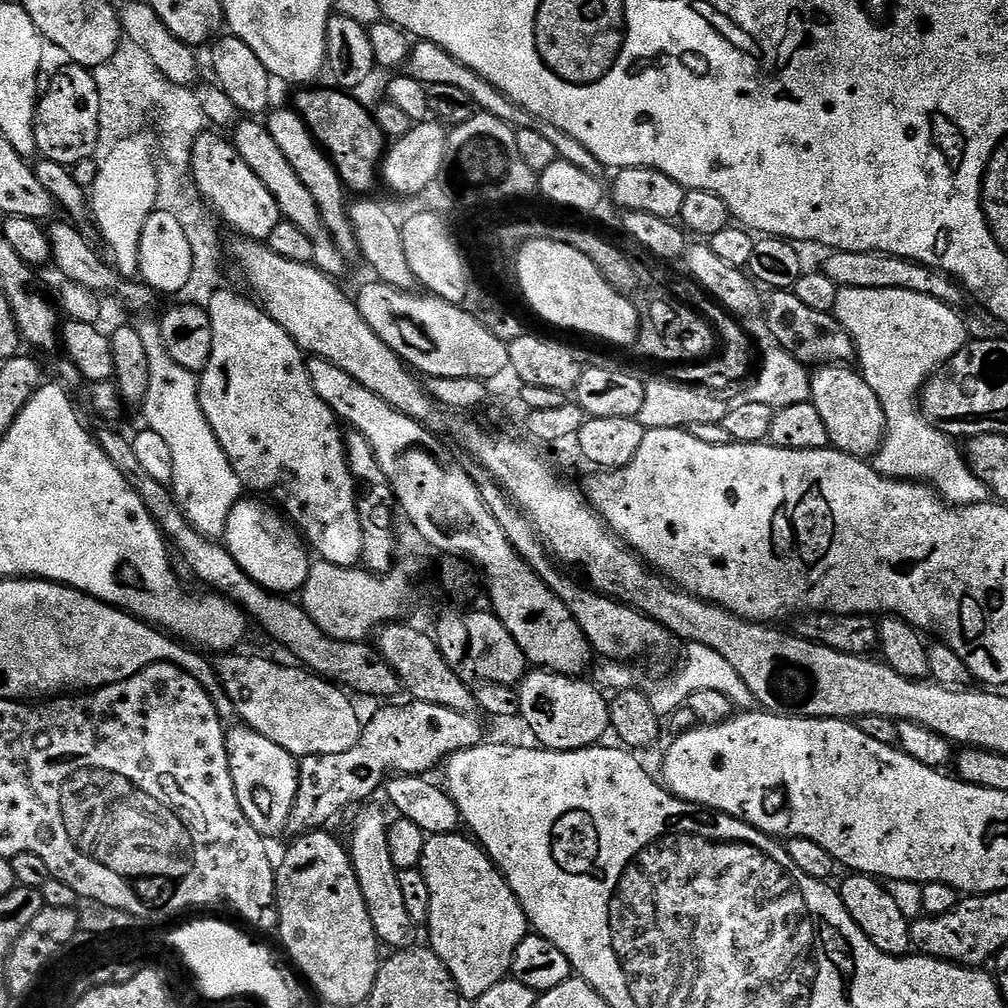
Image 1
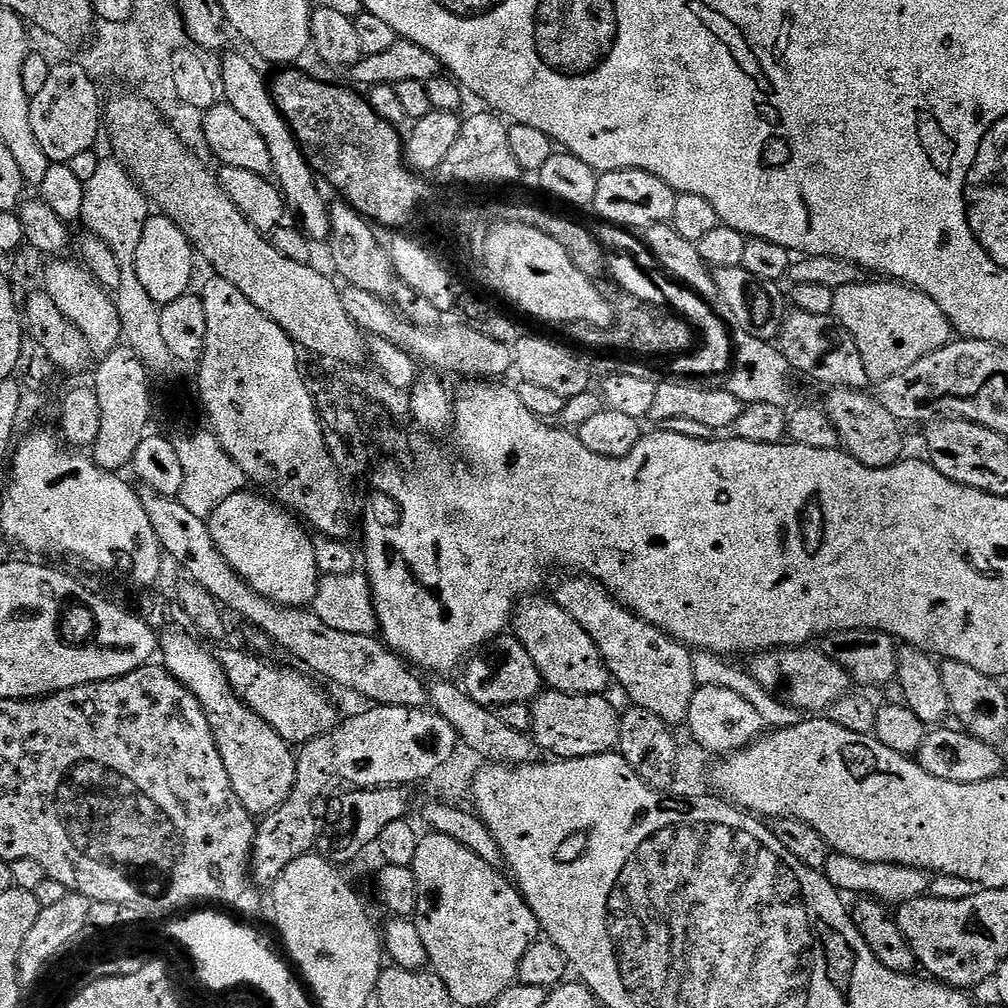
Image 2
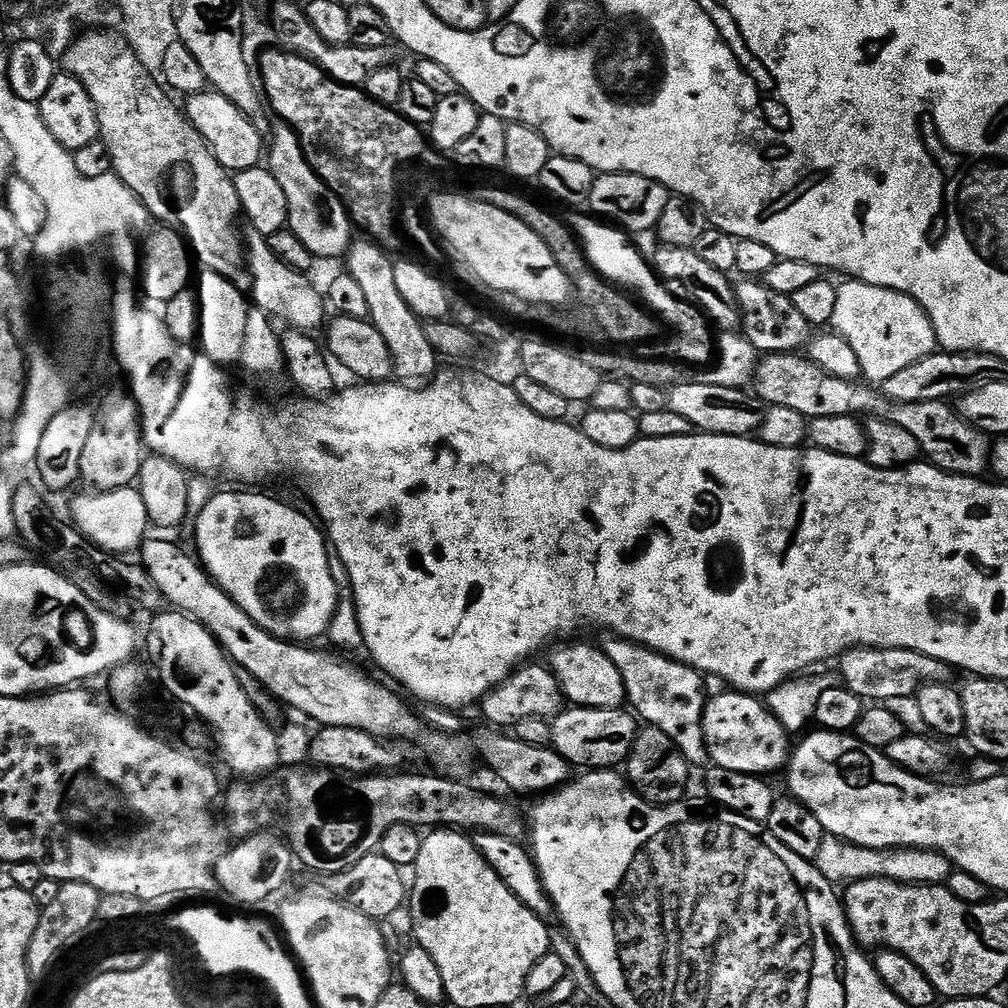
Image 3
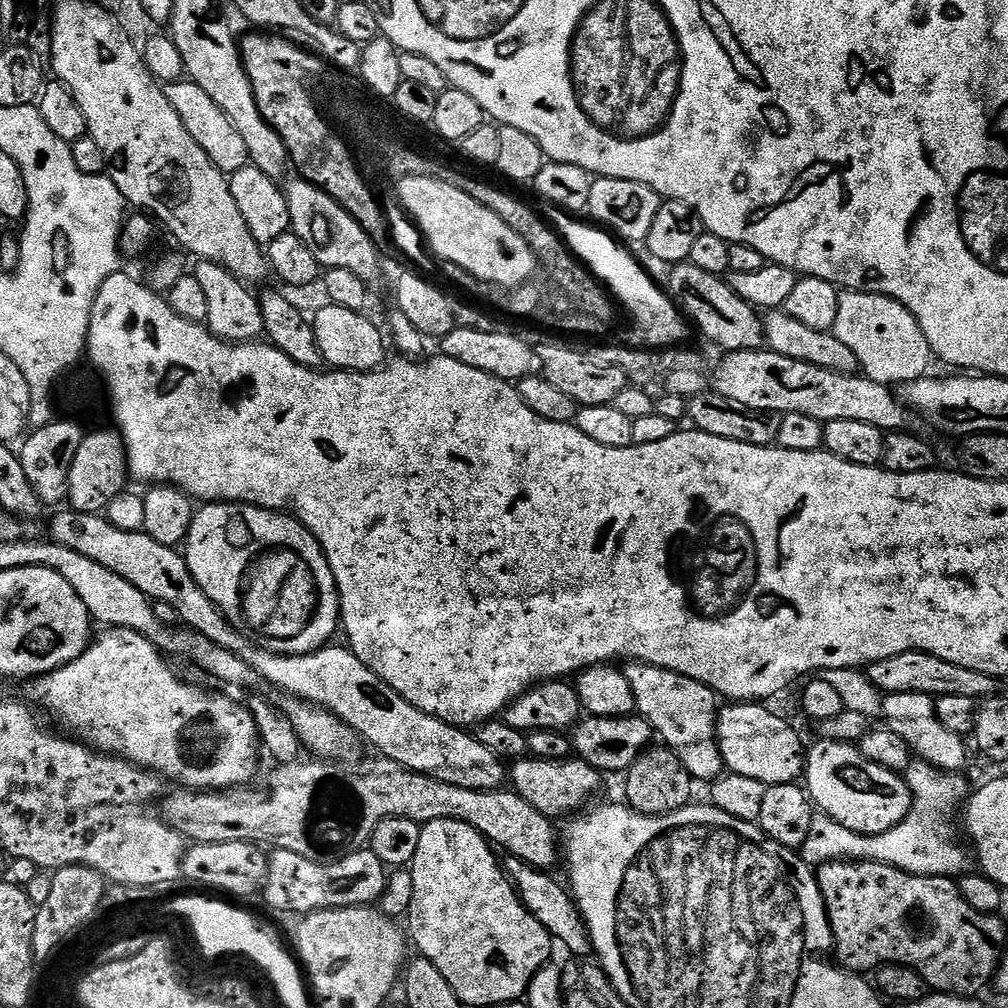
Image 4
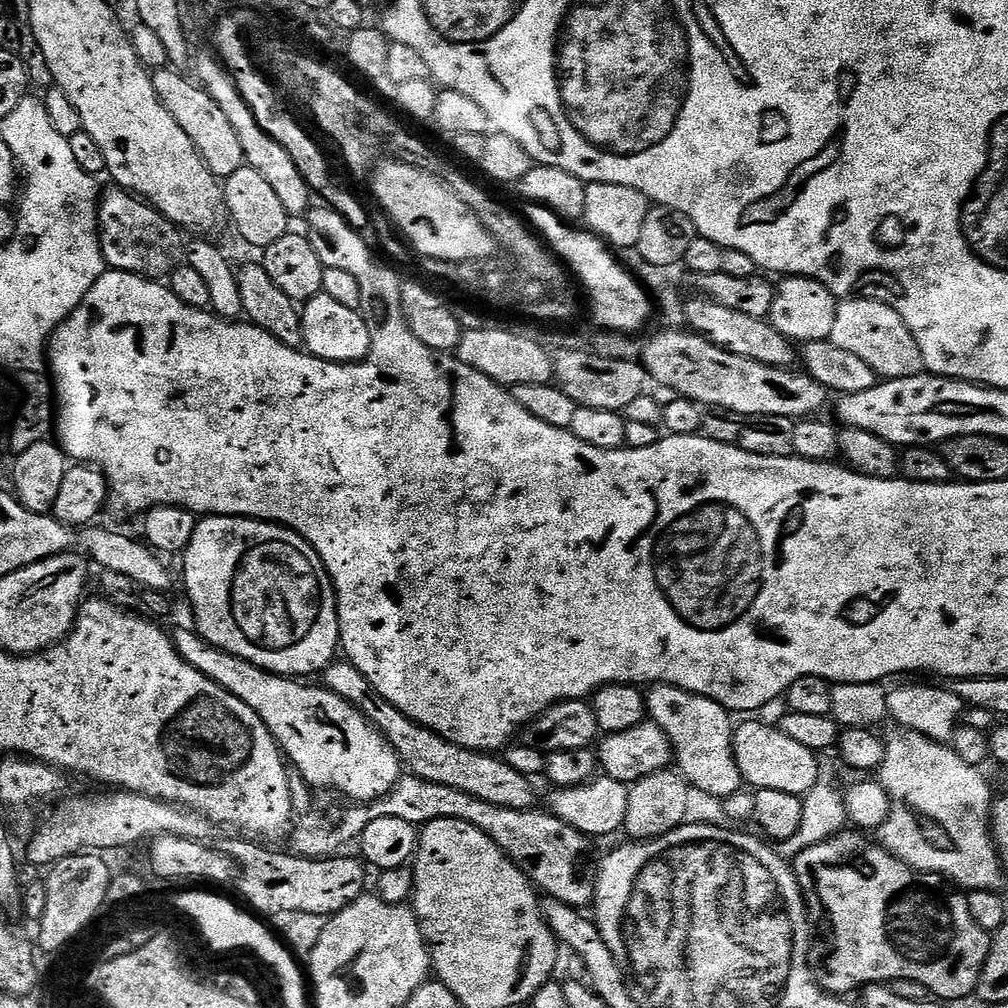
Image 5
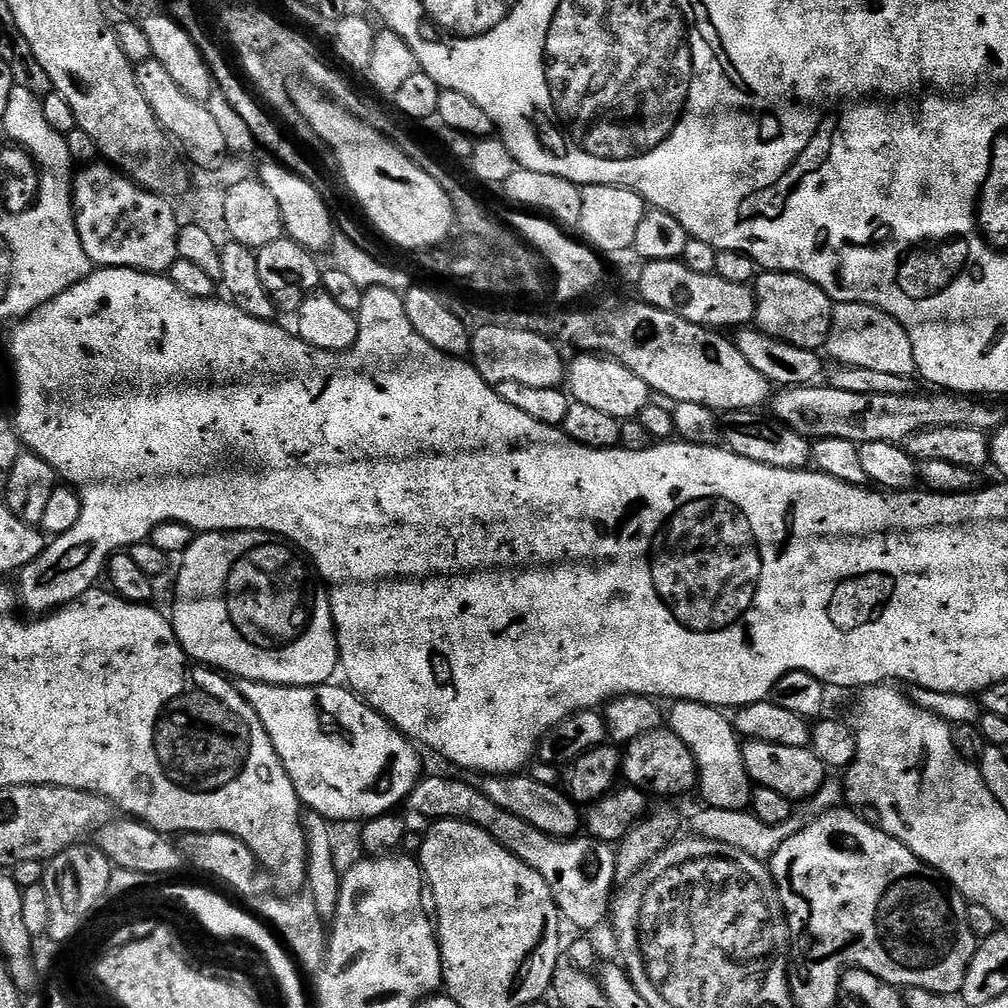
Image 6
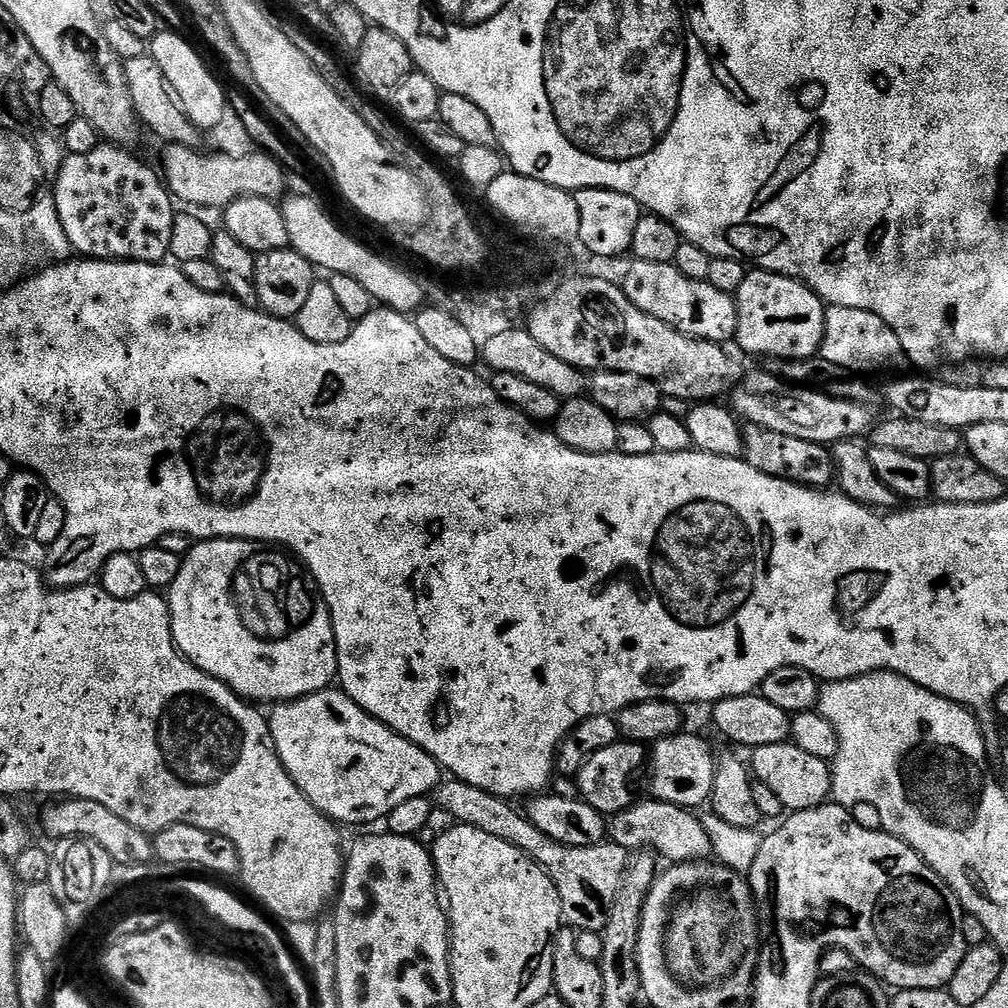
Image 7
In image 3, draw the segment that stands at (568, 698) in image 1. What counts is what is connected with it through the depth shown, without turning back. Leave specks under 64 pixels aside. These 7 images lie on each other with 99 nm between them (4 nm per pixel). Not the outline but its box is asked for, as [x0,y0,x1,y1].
[550,706,638,770]

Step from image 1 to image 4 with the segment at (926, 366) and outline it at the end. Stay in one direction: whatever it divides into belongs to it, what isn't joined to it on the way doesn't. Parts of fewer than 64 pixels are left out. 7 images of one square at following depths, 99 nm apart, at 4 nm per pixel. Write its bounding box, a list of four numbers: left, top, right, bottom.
[834,291,932,368]

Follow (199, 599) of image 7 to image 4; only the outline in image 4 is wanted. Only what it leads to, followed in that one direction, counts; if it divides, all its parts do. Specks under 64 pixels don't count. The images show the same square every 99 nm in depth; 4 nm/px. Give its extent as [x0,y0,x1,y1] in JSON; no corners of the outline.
[186,502,341,656]

